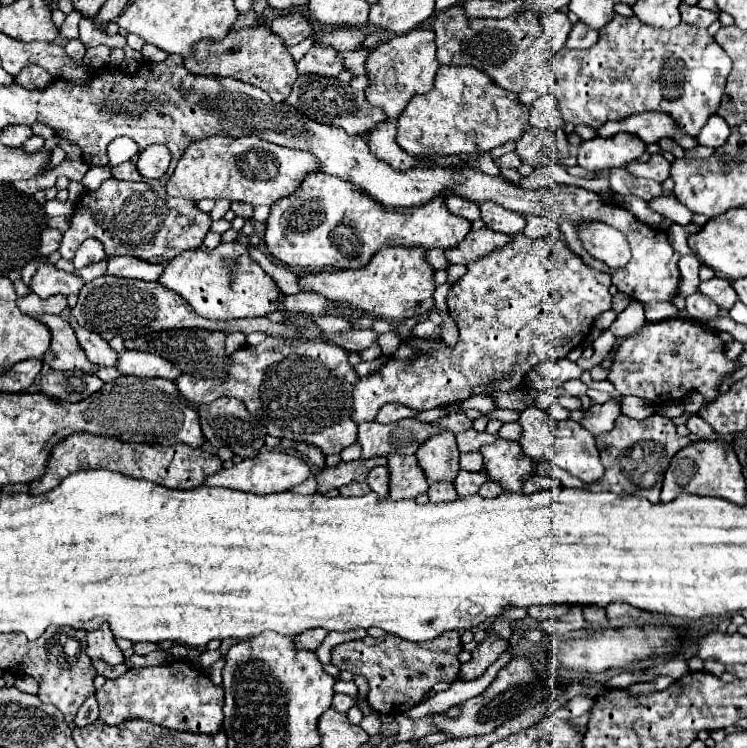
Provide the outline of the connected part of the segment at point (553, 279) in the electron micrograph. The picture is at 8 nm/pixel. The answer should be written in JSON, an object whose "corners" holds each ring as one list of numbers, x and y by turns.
{"corners":[[523,233,515,235,513,241,509,245,505,245,503,249,499,251,493,251,491,255,479,259,479,261,473,261,467,265,467,275,461,277,457,281,457,285,447,293,447,311,449,311,449,317,457,323,459,327,459,341,449,347,445,345,443,341,439,339,419,339,419,337,409,337,407,341,403,341,399,345,399,349,387,359,387,363,367,375,367,377,361,377,357,387,353,387,353,417,355,417,355,423,359,425,361,421,373,421,379,407,385,405,385,403,403,403,411,409,417,409,417,411,427,411,427,409,433,409,433,407,443,407,443,405,451,405,451,403,459,403,467,397,473,397,473,395,491,395,491,393,497,393,497,391,505,391,505,393,513,393,513,391,519,391,523,389,523,379,525,375,541,361,549,361,549,359,559,359,559,357,567,357,567,353,579,345,583,345,585,337,589,335,585,323,593,323,597,315,609,311,613,307,611,303,611,293,609,293,609,287,611,287,611,275,609,273,601,273,601,271,595,271,591,267,587,267,575,253,569,251,569,247,565,245,565,241,555,241,551,237,543,237,543,239,525,239]]}

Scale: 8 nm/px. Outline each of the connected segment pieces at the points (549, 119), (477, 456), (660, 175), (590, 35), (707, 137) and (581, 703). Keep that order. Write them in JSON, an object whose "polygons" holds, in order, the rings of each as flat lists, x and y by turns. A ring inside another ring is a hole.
{"polygons":[[[553,95,539,97,531,107,531,117,527,127,563,127,561,109,557,109,557,99]],[[471,451,461,455,461,469,465,471,481,471,483,469,483,457,479,451]],[[653,155,647,163,639,163,639,161,631,161,627,165,627,171,637,175,637,177,645,177,645,179,653,179,657,183,663,183,669,177,669,169,671,163,663,157,663,155]],[[575,23,573,29,571,29,571,35,567,39,567,49,587,49,591,45,595,45,599,39,599,33,589,29,585,23]],[[713,115,705,123,705,127,701,129,701,133,699,133,697,139,699,139,699,145,707,145,707,147,717,149,717,147,721,147,727,141,729,133,731,133,731,129,725,123,725,119,719,117,719,115]],[[575,697,575,699,569,701,567,707,563,707,563,709,555,709,555,711,551,711,549,715,561,717,561,719,575,719,575,717,581,717,585,711,589,711,591,705,593,705,593,699]]]}

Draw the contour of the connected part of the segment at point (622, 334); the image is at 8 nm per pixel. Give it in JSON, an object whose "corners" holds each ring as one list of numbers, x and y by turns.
{"corners":[[631,301,631,305,623,313,619,313,619,317,613,321,609,331,615,337,625,339,625,337,633,335,637,329,641,329,645,323,647,323,647,319,645,319,643,305,639,301]]}

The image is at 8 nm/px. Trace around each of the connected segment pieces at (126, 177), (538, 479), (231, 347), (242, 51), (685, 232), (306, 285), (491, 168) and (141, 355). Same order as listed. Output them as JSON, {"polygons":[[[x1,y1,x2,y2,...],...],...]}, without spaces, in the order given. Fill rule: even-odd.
{"polygons":[[[139,153,135,157,131,157,127,163,121,163,121,165,115,165,111,167,111,173,115,179,123,179,123,181,147,181,145,177,139,175,137,171,137,159,139,159]],[[535,475,535,477,531,477,531,479,525,483,523,493,525,493,525,495,531,495,531,493,535,493,535,491,543,491,543,489,557,489,557,487,561,487,559,479]],[[231,333,231,335,227,335,227,339,225,339,225,353,233,353,233,351,237,351,237,349,241,349,245,345,245,335,243,333]],[[245,27,239,31,231,29,221,41,197,41,193,49,195,49,195,55,183,59,185,69,189,73,241,79,245,83,261,87,277,103,289,97,291,87,299,75,289,49,283,45,279,37,271,33,269,27]],[[671,225,669,229,667,229,667,237,669,237,669,243,671,243,671,247,675,249,675,251,679,251,681,255,689,255,689,253,693,253,691,249,689,249,689,245,687,245,687,239,689,239,689,235,693,235,693,233,697,233,701,227,699,225]],[[383,247,369,265,351,271,323,271,309,273,299,279,305,291,315,291,325,295,333,303,351,305,375,319,404,321,427,313,435,301,435,281,433,267,425,261,425,249,421,247]],[[488,152,480,154,477,160,478,168,485,174,497,176,500,174,499,168,494,163,493,158]],[[123,351,117,361,117,369,125,375,161,377,169,381,175,381,181,375,181,371,175,365,169,365,163,357,145,351]]]}

